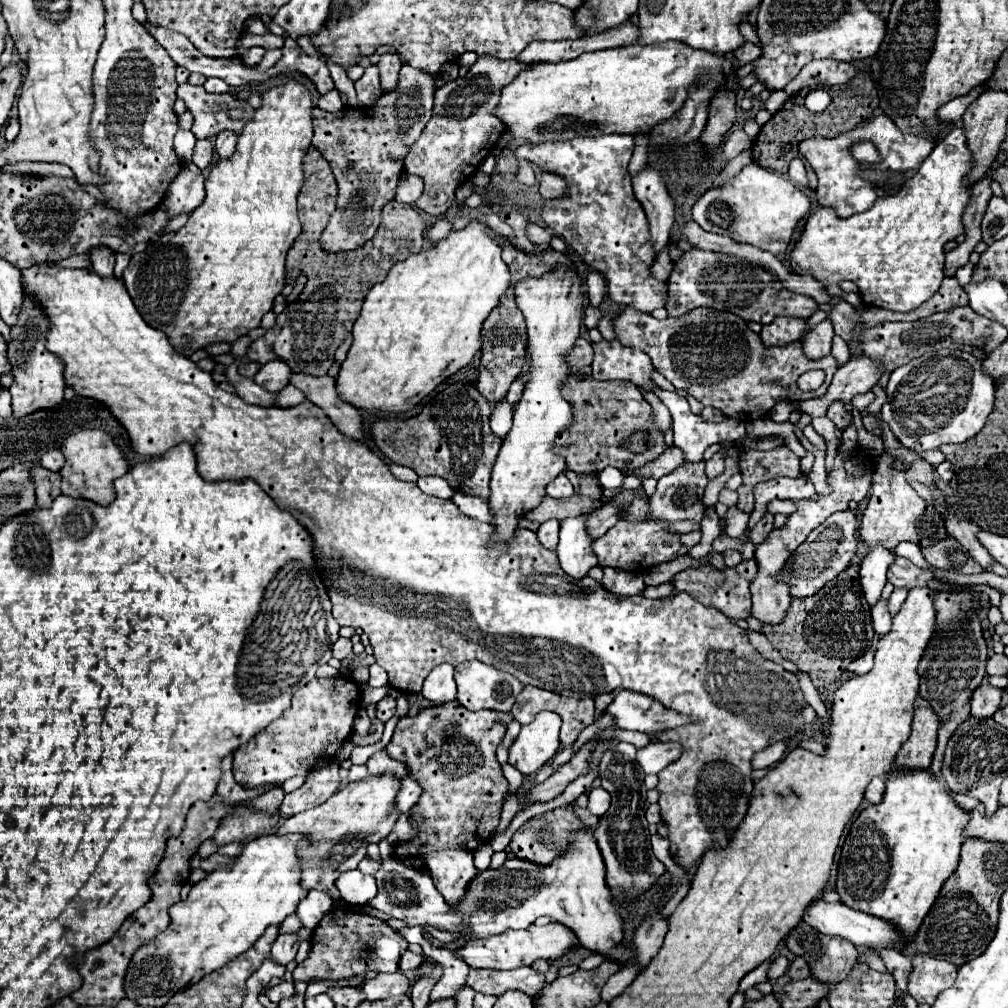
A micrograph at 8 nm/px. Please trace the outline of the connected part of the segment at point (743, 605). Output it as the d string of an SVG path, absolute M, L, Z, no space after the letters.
M756 560L740 562L738 566L724 568L724 570L716 570L710 564L704 564L698 568L686 568L672 578L672 584L674 584L672 596L678 592L686 592L700 604L716 608L728 618L746 618L746 616L750 616L750 588L748 586L754 582L756 572L758 572Z

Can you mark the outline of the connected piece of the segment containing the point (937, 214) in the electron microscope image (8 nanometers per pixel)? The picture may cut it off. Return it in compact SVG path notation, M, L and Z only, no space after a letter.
M956 126L944 140L938 140L932 154L922 162L916 176L912 176L894 196L880 196L874 206L862 214L846 220L838 218L832 208L818 208L808 216L802 236L790 254L790 270L810 274L816 280L854 280L864 296L864 304L896 312L910 312L932 298L944 280L944 244L964 234L962 214L970 200L970 182L966 174L972 170L972 154L966 146L966 136Z

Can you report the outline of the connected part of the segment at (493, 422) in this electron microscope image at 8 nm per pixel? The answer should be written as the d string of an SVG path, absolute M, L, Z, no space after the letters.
M506 396L500 400L500 404L492 410L492 416L490 416L490 428L496 436L504 438L508 434L512 426L512 406L508 404Z

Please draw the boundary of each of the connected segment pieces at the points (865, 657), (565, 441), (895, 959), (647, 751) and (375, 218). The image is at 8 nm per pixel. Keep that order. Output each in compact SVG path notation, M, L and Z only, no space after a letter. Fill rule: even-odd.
M866 652L866 654L862 654L860 658L856 658L850 666L848 666L848 670L850 672L854 672L856 676L860 676L860 674L866 674L870 668L872 668L872 662L874 662L874 652Z
M568 376L562 382L562 398L572 406L572 426L566 432L558 434L554 446L558 448L558 454L562 454L562 458L566 460L568 470L600 472L608 466L614 466L622 472L628 472L654 460L666 450L664 434L654 426L654 410L634 384L626 384L624 380L610 380L610 382L594 380L592 376L588 378ZM636 430L650 432L650 446L644 454L634 454L630 450L620 448L620 442L630 434L634 434Z
M882 948L880 958L884 960L888 972L894 976L896 986L898 986L898 1002L904 1004L904 996L908 994L908 978L912 972L912 960L900 954L894 948Z
M650 742L646 748L638 750L638 764L646 774L658 774L680 754L682 744L678 742Z
M404 66L400 70L400 82L394 92L382 94L376 104L370 108L342 108L340 112L324 112L320 108L312 110L312 124L314 124L314 138L312 146L318 148L318 152L324 156L324 160L330 164L330 170L338 182L338 200L336 210L330 216L330 222L326 230L320 236L322 250L326 252L344 252L354 250L366 244L382 222L382 208L386 202L390 202L396 196L396 186L400 176L404 174L404 158L410 146L418 140L422 134L422 128L426 128L430 116L432 116L432 100L434 100L434 76L418 72L412 66Z

